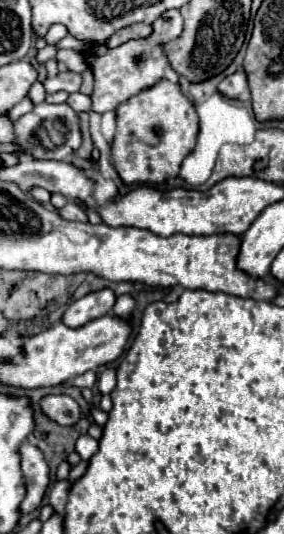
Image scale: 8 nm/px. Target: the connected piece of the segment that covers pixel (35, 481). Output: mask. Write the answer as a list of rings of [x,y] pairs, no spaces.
[[[25,441],[19,449],[21,469],[27,481],[27,495],[21,503],[21,513],[29,513],[41,505],[41,499],[49,485],[49,465],[39,447]]]

